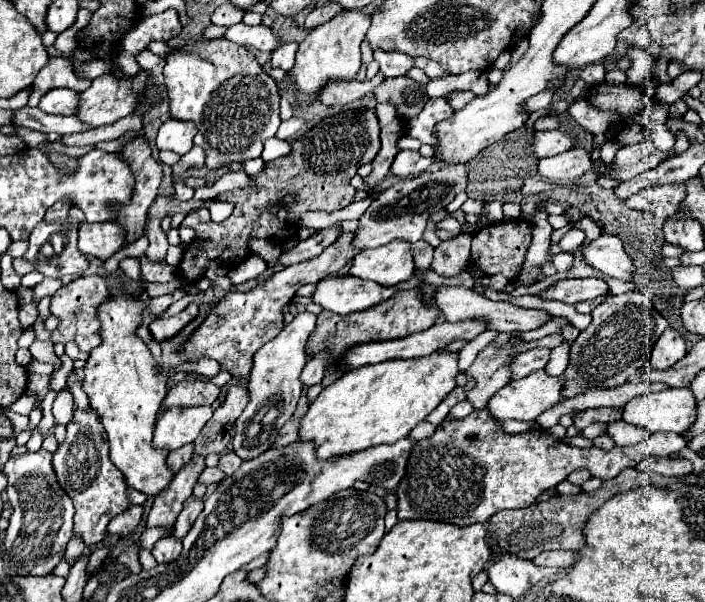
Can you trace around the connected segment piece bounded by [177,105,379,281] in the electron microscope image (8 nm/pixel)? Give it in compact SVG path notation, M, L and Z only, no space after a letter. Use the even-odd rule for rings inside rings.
M373 105L367 109L343 109L333 117L319 121L313 129L309 129L301 139L293 143L291 155L267 163L267 169L253 177L253 187L233 189L219 195L221 201L235 203L233 213L225 221L215 223L209 217L209 211L191 211L183 219L183 225L193 227L197 231L197 237L185 249L177 273L189 277L189 281L197 281L209 267L207 261L219 261L227 269L235 269L249 255L249 237L273 237L277 241L283 241L297 233L297 219L305 211L331 213L335 209L347 207L355 195L349 179L363 163L373 161L377 151L379 125ZM285 193L297 193L297 203L283 207L279 201ZM195 269L199 269L199 273L195 273Z

